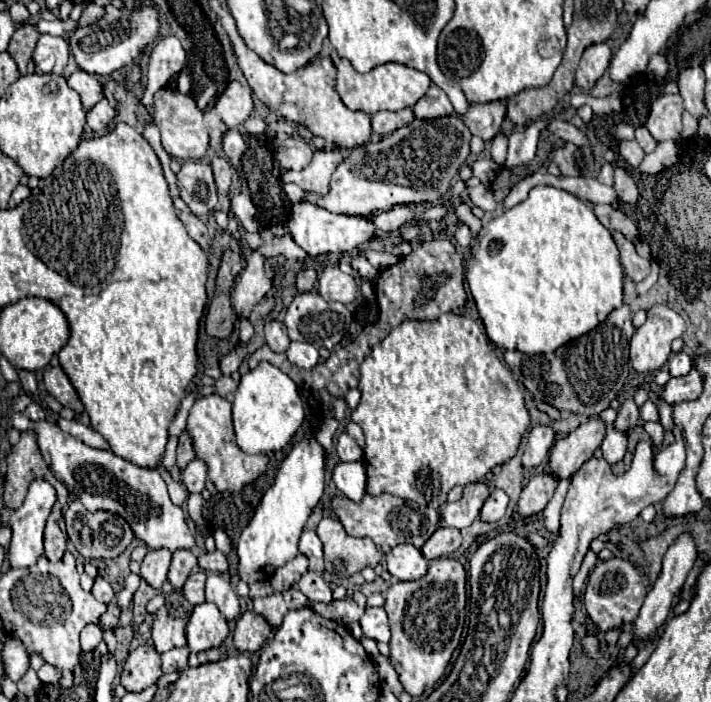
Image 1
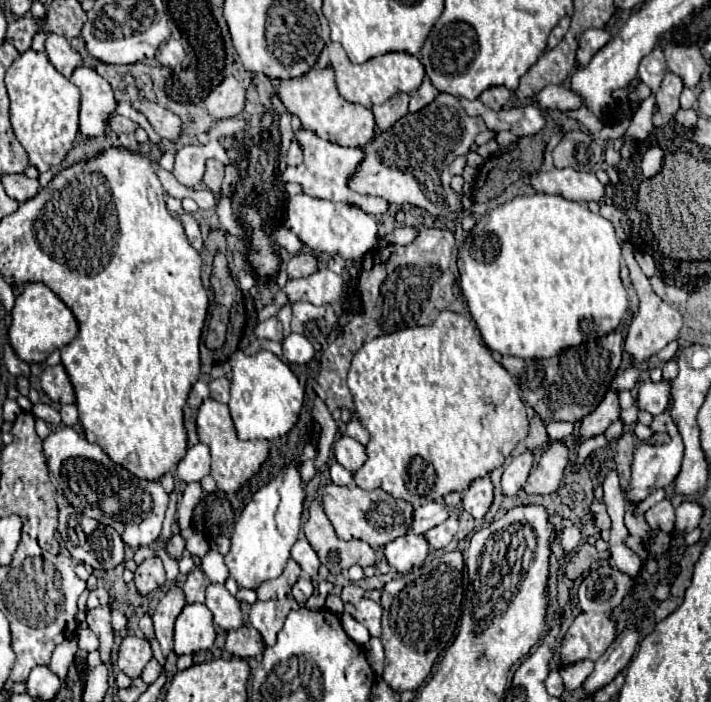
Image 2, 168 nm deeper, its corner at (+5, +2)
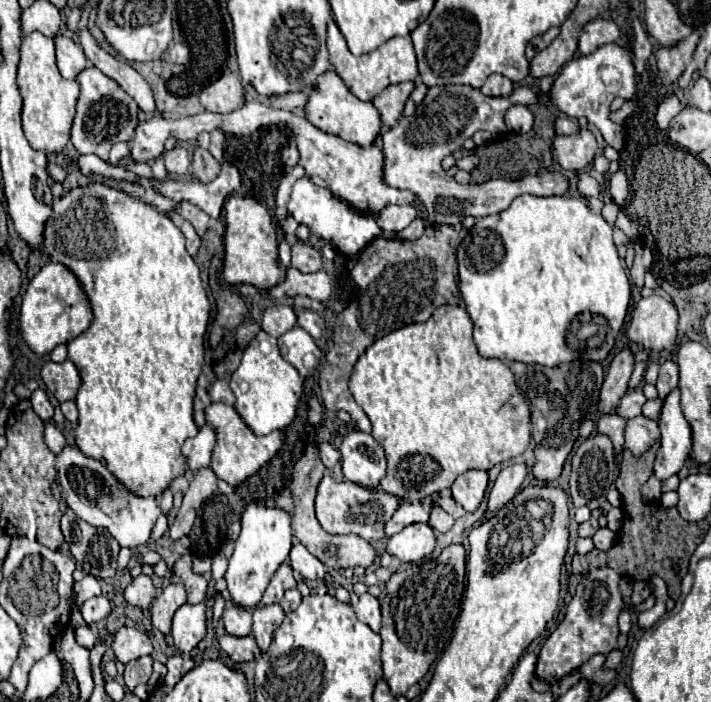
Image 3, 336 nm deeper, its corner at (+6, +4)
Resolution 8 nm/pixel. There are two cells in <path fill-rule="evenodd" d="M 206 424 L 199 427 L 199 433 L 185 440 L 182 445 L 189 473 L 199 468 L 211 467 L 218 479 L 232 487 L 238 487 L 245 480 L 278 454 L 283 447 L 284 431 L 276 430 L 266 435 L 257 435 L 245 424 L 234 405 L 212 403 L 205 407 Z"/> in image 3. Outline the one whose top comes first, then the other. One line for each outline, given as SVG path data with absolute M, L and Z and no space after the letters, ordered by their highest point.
M212 403L205 407L206 424L216 430L217 440L210 460L210 467L218 479L232 487L238 487L245 480L278 454L283 447L284 431L276 430L266 435L257 435L245 424L234 405Z
M210 424L199 427L197 435L185 440L182 445L182 452L186 456L189 473L199 470L199 468L210 467L216 440L216 430Z

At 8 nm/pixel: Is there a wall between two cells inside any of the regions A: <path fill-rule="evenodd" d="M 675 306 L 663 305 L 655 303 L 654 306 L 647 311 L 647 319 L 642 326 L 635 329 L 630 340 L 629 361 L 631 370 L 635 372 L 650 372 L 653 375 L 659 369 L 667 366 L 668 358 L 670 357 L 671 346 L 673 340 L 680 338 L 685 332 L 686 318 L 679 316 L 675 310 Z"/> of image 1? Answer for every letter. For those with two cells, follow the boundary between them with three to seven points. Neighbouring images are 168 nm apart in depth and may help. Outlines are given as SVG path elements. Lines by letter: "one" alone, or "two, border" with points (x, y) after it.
A: one

